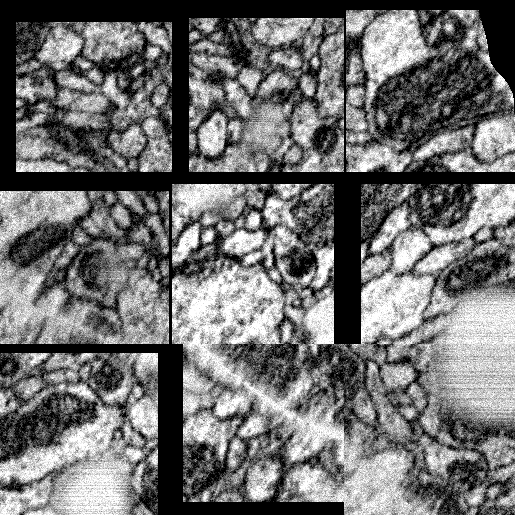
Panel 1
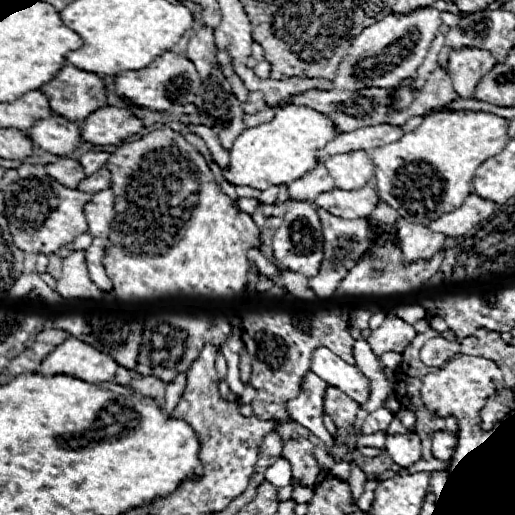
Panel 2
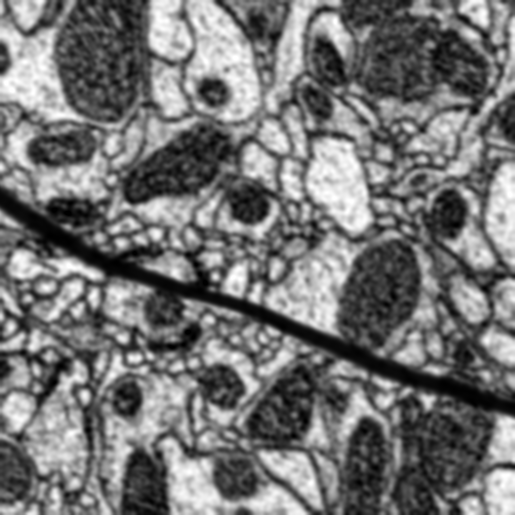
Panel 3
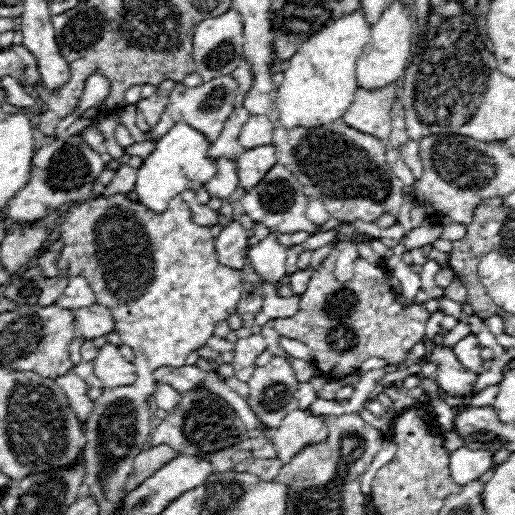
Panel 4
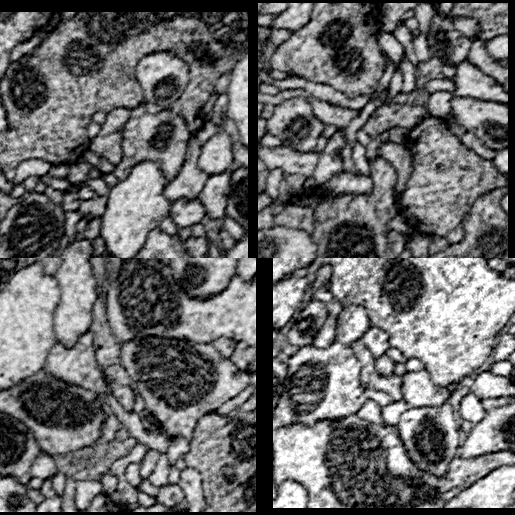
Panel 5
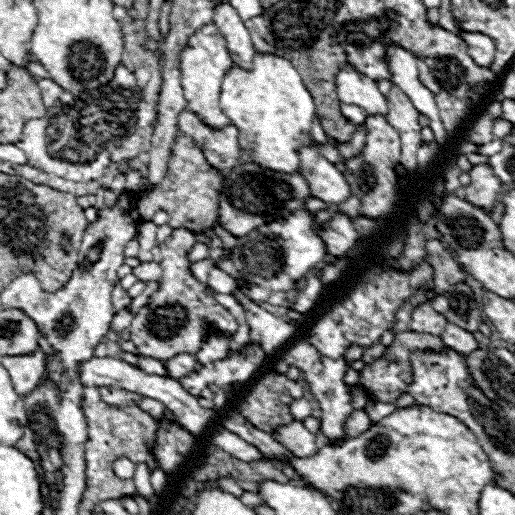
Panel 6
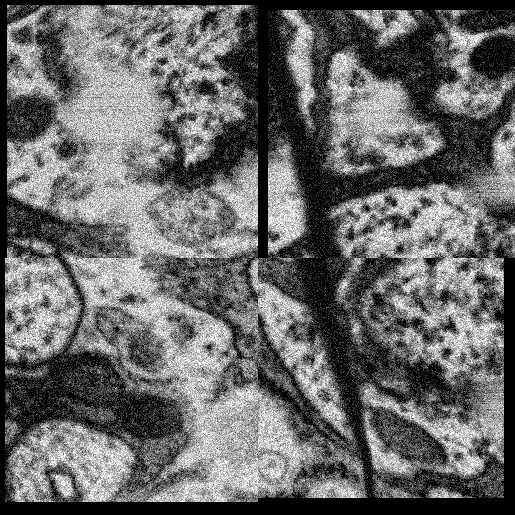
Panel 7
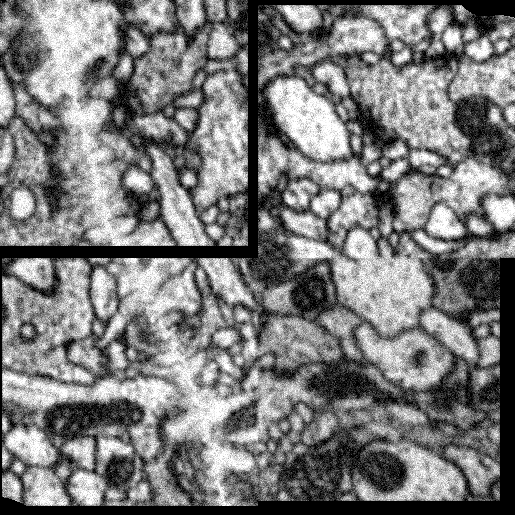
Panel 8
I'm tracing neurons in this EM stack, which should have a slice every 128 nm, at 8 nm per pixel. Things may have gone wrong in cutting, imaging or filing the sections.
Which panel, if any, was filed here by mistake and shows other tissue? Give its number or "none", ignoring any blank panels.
7

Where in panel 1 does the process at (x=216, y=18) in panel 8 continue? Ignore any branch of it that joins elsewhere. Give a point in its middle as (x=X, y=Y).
(x=253, y=426)

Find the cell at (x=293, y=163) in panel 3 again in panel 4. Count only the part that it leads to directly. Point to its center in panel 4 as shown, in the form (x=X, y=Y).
(x=222, y=185)

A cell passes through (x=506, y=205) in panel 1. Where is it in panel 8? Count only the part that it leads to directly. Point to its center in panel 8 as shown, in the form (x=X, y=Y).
(x=388, y=288)

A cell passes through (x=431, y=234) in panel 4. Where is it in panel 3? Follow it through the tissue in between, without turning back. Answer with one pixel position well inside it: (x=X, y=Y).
(x=127, y=226)

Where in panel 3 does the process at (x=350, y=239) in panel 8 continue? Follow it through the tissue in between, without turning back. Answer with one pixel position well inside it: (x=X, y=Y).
(x=271, y=134)

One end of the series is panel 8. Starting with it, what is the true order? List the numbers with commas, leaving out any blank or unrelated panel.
8, 6, 5, 4, 3, 2, 1

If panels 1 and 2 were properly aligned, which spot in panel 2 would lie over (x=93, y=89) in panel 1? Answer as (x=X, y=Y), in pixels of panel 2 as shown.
(x=284, y=491)

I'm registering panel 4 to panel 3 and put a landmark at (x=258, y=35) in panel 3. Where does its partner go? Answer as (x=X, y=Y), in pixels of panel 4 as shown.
(x=300, y=33)

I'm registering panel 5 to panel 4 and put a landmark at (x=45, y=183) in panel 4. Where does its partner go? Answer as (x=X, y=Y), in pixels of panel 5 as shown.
(x=24, y=239)

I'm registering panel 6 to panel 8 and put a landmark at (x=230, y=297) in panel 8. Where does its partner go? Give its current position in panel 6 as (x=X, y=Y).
(x=221, y=284)

